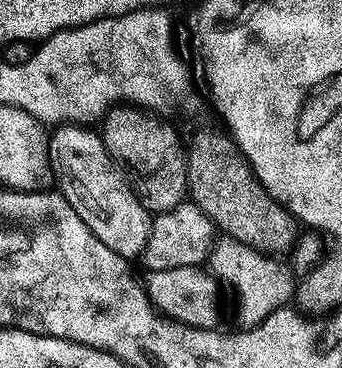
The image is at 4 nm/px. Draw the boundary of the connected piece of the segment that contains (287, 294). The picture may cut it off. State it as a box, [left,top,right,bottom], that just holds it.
[209,239,296,329]

